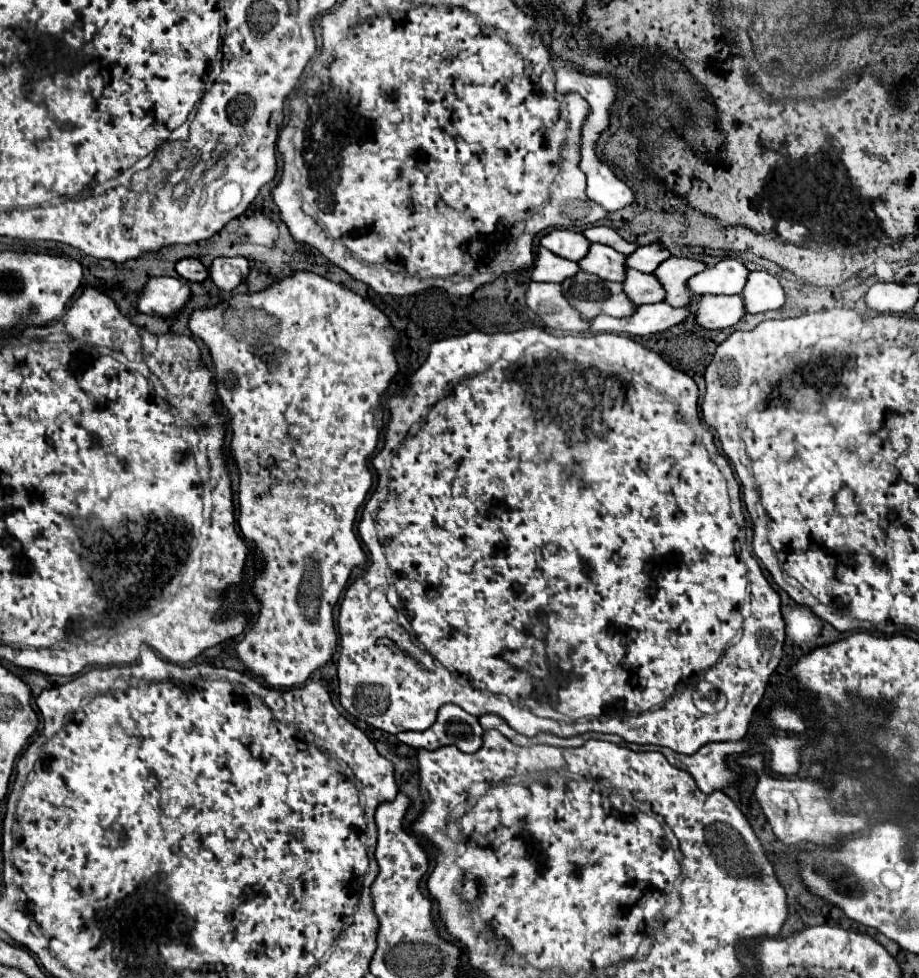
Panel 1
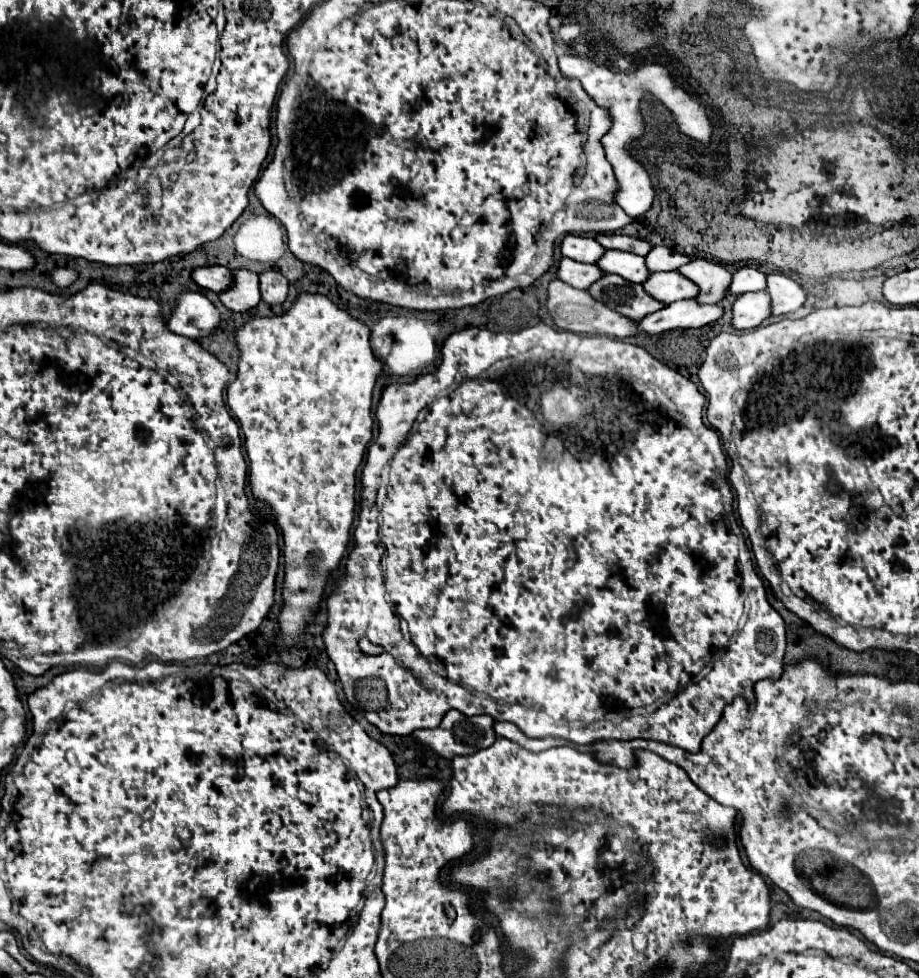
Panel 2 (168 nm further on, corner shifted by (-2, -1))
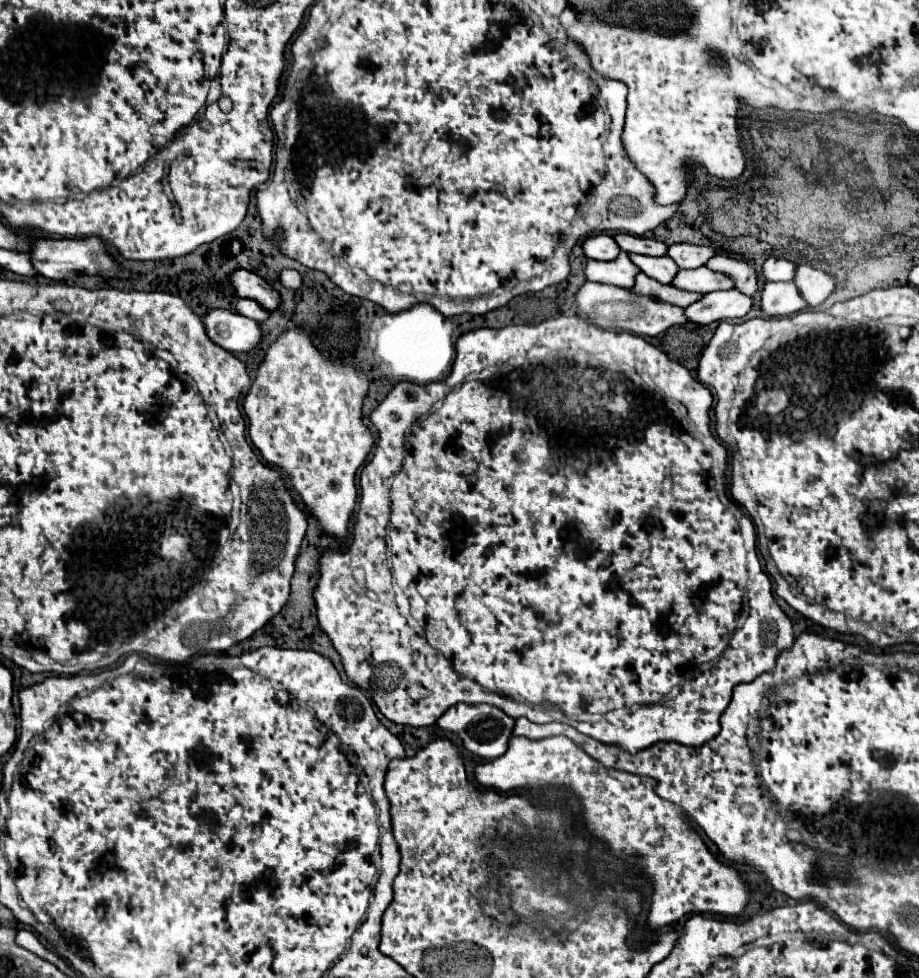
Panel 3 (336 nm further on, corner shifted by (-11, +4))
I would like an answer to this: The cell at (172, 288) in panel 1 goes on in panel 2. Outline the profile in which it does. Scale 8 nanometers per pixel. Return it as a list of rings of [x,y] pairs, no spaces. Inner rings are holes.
[[[185,292],[177,300],[177,308],[167,320],[169,328],[191,340],[203,340],[217,332],[221,318],[211,300],[199,292]]]

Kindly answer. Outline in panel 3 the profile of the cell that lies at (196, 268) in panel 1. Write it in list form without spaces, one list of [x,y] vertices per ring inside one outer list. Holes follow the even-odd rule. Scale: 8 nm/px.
[[[234,269],[228,279],[238,297],[248,297],[248,299],[260,301],[260,305],[264,305],[268,311],[272,311],[272,309],[276,309],[276,305],[280,305],[278,291],[274,287],[270,287],[256,273],[246,271],[246,269]]]

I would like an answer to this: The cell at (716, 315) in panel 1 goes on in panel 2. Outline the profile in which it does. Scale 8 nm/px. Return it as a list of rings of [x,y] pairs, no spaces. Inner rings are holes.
[[[767,292],[741,294],[733,304],[731,324],[737,330],[751,330],[761,326],[771,316],[771,296]]]

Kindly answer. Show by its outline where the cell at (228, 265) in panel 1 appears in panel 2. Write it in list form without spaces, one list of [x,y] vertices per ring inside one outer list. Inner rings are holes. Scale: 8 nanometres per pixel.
[[[235,270],[233,288],[219,294],[221,302],[233,312],[247,312],[255,308],[261,300],[259,294],[259,278],[249,270]]]

